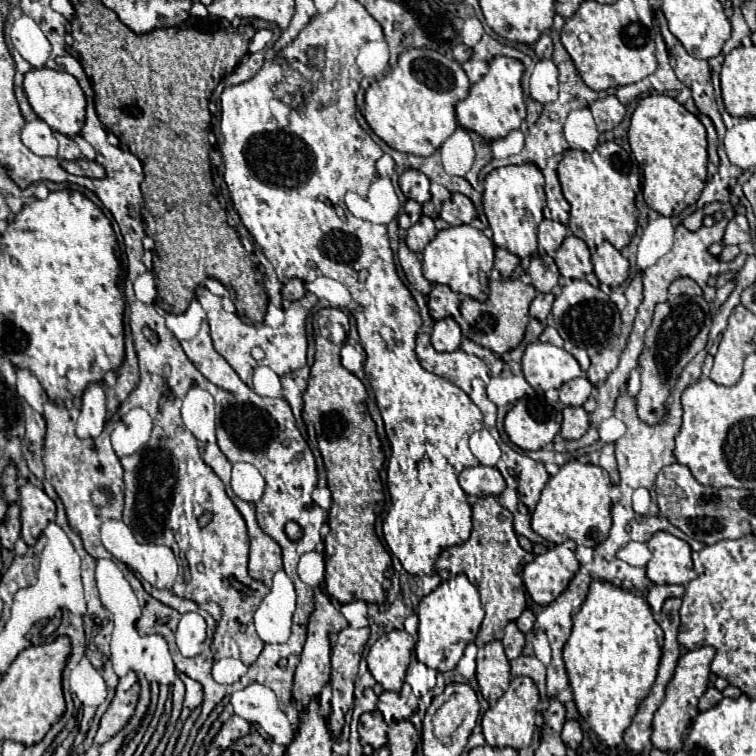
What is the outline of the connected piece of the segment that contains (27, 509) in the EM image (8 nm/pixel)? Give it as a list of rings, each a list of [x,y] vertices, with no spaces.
[[[25,483],[19,489],[19,507],[21,507],[21,537],[27,545],[35,545],[37,537],[43,533],[49,521],[55,519],[55,503],[47,493],[31,483]]]

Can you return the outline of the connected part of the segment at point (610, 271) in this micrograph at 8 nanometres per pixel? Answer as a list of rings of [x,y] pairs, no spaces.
[[[605,241],[603,245],[599,245],[591,259],[593,259],[595,275],[601,283],[605,283],[609,287],[617,287],[627,281],[629,261],[611,243]]]

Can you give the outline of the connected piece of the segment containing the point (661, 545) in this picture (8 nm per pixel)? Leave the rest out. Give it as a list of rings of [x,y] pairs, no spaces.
[[[655,533],[647,547],[651,559],[647,563],[647,577],[655,585],[687,585],[697,577],[691,561],[691,547],[671,533]]]

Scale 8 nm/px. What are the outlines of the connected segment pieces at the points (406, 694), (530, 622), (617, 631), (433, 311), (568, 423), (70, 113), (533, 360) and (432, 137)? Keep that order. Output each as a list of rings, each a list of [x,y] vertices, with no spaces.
[[[404,683],[399,693],[393,691],[383,691],[379,695],[377,709],[383,713],[383,719],[393,725],[397,721],[407,719],[418,707],[415,695],[408,683]]]
[[[525,609],[515,623],[517,623],[517,627],[519,627],[523,633],[529,633],[529,631],[533,629],[533,625],[535,625],[535,615],[533,615],[529,609]]]
[[[603,581],[591,583],[585,603],[573,615],[573,633],[565,643],[563,659],[577,711],[605,749],[617,749],[623,743],[623,733],[627,725],[631,725],[631,717],[637,713],[639,703],[647,697],[657,677],[661,649],[663,649],[663,631],[653,619],[653,613],[643,597],[619,589],[611,583]]]
[[[435,285],[431,289],[431,293],[427,295],[427,307],[429,307],[429,315],[439,321],[439,319],[447,319],[453,317],[455,321],[463,321],[461,313],[459,313],[459,305],[461,299],[457,293],[453,293],[449,287],[445,285]]]
[[[565,407],[561,437],[563,439],[581,439],[589,429],[589,413],[583,407]]]
[[[49,67],[31,69],[29,73],[25,73],[23,89],[25,89],[29,105],[33,107],[37,117],[43,119],[53,131],[59,131],[67,137],[79,135],[83,121],[85,121],[85,95],[73,75],[69,75],[65,71],[49,69]]]
[[[541,341],[527,345],[521,369],[527,383],[535,391],[559,389],[563,383],[583,375],[577,359],[571,353],[567,353],[563,347]]]
[[[409,49],[399,55],[399,63],[391,73],[377,79],[365,91],[363,117],[389,147],[427,157],[457,129],[455,105],[467,97],[469,85],[463,67],[455,59],[431,49]]]

